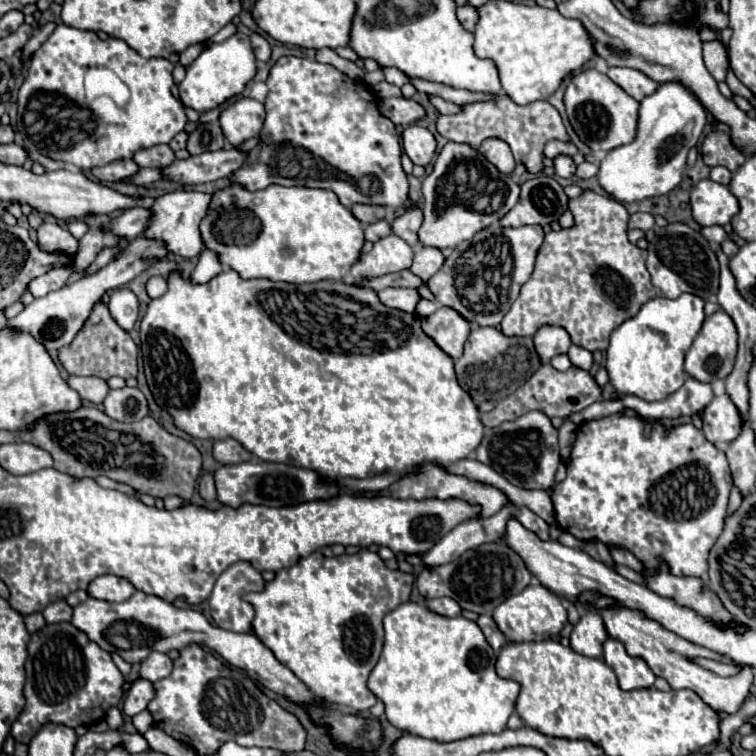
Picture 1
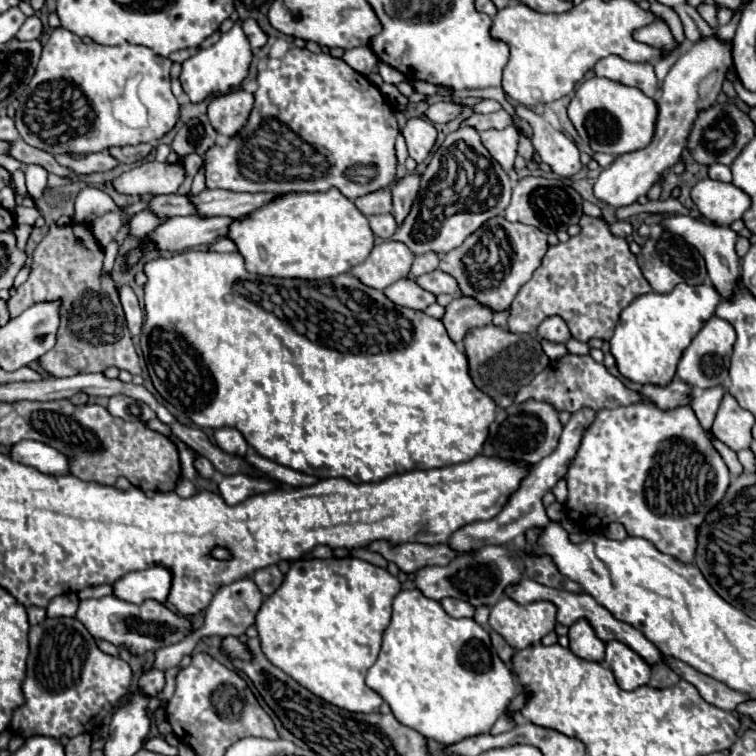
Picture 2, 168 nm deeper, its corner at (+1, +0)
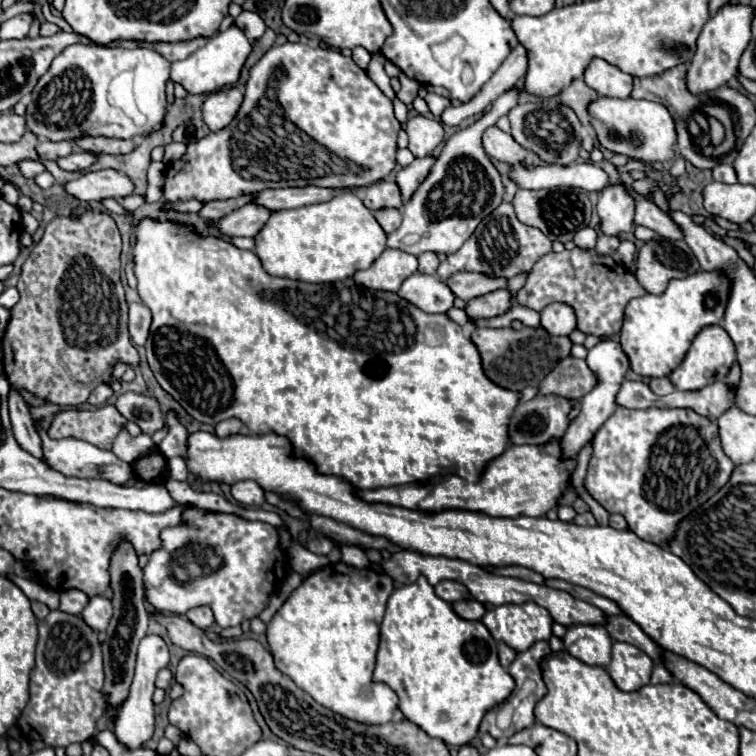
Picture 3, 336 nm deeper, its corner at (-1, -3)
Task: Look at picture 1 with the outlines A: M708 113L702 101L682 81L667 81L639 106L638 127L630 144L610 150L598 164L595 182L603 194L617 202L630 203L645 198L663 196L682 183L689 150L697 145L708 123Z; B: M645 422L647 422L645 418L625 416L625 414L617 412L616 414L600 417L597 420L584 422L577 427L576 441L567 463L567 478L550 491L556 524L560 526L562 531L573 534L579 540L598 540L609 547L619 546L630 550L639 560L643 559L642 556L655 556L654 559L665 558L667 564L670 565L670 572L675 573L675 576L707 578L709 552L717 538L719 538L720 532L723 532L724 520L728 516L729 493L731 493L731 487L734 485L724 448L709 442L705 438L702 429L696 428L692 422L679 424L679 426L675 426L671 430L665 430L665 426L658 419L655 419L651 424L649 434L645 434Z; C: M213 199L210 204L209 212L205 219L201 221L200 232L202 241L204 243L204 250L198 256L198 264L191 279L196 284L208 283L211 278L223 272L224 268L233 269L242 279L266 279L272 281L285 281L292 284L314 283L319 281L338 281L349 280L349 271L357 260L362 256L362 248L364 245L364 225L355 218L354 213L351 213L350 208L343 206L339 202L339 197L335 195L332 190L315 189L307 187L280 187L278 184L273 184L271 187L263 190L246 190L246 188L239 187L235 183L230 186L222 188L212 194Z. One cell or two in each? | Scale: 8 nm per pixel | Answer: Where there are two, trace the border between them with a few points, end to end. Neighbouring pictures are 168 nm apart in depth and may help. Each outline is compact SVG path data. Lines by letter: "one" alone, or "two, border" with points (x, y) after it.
A: one
B: one
C: two, border (204, 247), (211, 249), (225, 267)

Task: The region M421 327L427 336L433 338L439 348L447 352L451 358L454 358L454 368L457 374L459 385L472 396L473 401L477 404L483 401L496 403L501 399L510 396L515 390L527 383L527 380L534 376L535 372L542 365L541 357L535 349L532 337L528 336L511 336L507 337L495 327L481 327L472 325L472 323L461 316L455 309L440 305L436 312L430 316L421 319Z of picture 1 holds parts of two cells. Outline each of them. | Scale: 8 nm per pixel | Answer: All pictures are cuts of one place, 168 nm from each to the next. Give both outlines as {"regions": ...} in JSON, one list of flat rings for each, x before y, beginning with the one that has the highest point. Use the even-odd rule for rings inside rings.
{"regions":[[[440,305,436,312,421,319,421,327,439,348,458,359,463,355,473,325,455,309]],[[474,325,464,345,463,355,454,359,459,385,477,404,483,401,496,403,510,396,527,383,542,365,532,337,507,337,495,327]]]}

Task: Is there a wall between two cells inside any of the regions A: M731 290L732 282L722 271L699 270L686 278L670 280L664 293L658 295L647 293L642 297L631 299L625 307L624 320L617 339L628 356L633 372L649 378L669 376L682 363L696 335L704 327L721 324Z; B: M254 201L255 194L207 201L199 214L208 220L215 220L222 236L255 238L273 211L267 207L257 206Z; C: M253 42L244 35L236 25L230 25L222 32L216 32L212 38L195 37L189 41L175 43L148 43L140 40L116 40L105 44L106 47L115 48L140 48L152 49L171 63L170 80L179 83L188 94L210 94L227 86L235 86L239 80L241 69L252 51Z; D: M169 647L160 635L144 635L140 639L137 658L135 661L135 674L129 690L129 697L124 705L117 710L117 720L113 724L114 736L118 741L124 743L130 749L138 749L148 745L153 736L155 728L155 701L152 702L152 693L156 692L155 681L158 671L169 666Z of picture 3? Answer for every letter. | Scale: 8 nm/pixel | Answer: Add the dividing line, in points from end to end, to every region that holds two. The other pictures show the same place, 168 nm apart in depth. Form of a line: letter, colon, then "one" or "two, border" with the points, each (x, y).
A: one
B: two, border (253, 202), (232, 210), (216, 221)
C: two, border (210, 40), (196, 48), (185, 58), (175, 60), (171, 64)
D: one

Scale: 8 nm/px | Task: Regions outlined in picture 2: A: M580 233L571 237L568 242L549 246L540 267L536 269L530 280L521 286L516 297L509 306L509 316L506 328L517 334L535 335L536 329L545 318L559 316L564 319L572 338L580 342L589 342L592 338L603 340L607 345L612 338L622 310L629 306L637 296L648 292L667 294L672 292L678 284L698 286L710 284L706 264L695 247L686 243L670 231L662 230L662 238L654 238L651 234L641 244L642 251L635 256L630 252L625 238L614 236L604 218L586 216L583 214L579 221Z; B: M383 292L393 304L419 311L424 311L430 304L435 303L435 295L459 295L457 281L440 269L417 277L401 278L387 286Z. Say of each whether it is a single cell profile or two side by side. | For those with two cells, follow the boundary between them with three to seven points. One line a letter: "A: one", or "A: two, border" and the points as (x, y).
A: two, border (637, 256), (636, 263), (639, 270), (653, 290)
B: two, border (413, 277), (419, 285), (434, 295)

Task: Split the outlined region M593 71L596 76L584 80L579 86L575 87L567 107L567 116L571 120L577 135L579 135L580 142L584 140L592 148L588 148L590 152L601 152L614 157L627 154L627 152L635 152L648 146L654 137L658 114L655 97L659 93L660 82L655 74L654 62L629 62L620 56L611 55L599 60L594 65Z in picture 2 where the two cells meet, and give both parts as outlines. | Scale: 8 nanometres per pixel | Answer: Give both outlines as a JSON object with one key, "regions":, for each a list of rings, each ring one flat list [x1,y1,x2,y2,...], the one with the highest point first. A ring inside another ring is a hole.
{"regions":[[[611,55,599,60,594,65,593,71,596,76,614,80,624,86,638,88,649,98,655,99,659,93,660,82,655,74,654,62,629,62,620,56]],[[594,76,575,87,567,107,567,116,579,140,586,142,590,152,601,152,614,157,645,148,654,137,658,107,655,99,630,86,614,80]]]}

